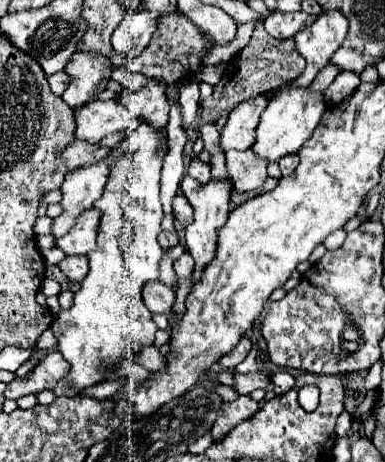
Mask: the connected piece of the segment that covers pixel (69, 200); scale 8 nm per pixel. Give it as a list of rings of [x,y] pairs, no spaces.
[[[107,156],[101,162],[71,170],[65,176],[65,182],[60,187],[63,196],[60,205],[63,211],[53,220],[51,227],[51,234],[55,238],[61,238],[75,224],[79,215],[93,206],[97,198],[101,198],[109,178],[111,160],[113,158]]]

